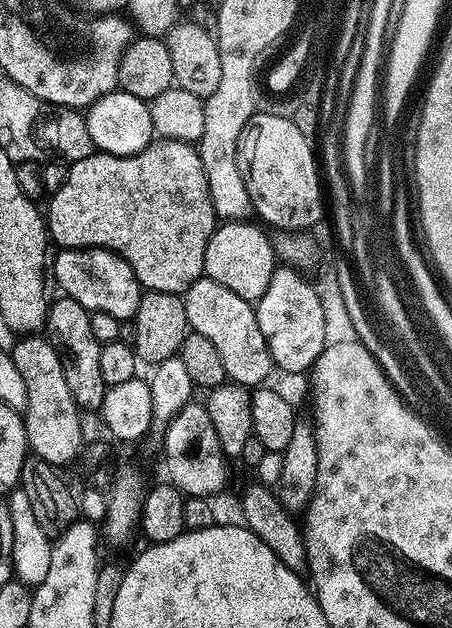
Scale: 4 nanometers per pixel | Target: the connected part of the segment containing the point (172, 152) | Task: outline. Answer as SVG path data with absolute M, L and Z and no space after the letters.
M157 137L148 147L137 154L93 152L90 156L86 156L86 160L78 160L68 166L68 175L65 178L65 183L57 191L52 192L48 199L50 199L48 210L46 206L48 236L55 245L57 242L57 247L70 250L98 248L99 250L109 250L118 256L122 256L122 260L126 260L126 264L130 264L130 268L134 268L134 276L139 280L141 287L145 291L157 290L158 292L183 295L184 291L190 288L190 284L194 284L204 274L206 244L217 228L218 219L214 212L214 204L210 200L210 192L206 184L206 172L202 168L200 151L191 142L179 142L178 140Z

